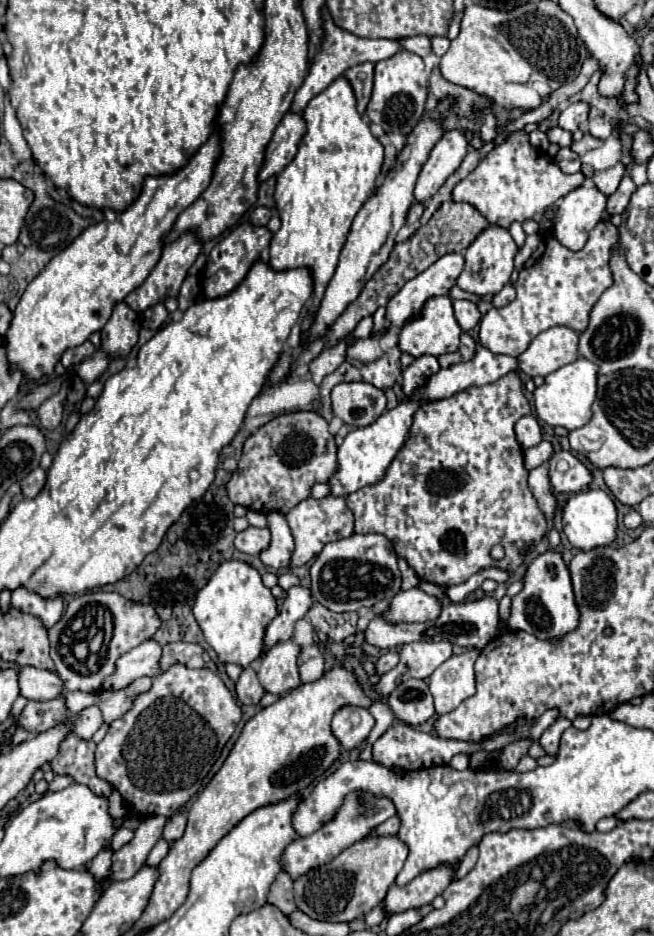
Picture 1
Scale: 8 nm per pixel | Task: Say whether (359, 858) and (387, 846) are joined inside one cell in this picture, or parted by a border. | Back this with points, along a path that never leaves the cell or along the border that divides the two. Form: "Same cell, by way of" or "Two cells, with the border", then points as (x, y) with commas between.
Same cell, by way of (373, 856)

